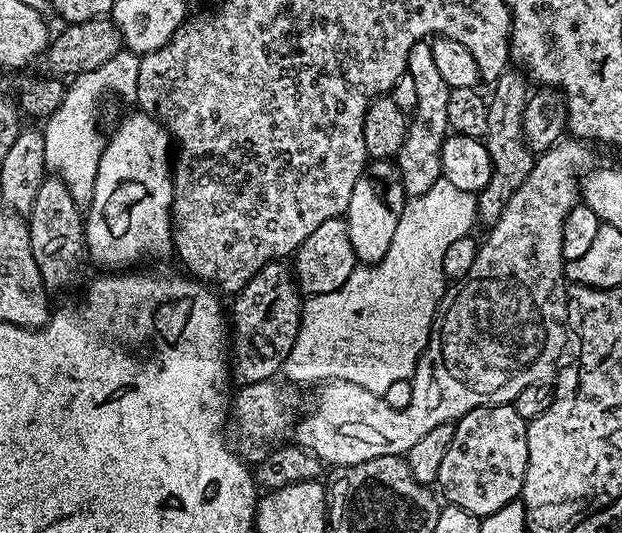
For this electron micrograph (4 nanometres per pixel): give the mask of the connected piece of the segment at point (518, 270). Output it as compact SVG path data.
M576 139L557 142L538 155L533 168L519 184L515 196L507 200L499 220L477 247L471 272L460 279L454 288L446 289L445 297L433 317L429 344L413 369L413 395L407 408L396 410L385 403L380 394L367 392L359 384L330 380L320 387L313 411L301 422L302 450L308 450L322 463L336 468L354 466L379 456L408 455L411 444L427 436L431 428L444 422L456 423L465 414L480 406L512 403L523 388L545 384L553 374L553 365L565 346L567 338L567 279L562 256L562 230L566 216L579 198L575 168L587 158L586 147Z

